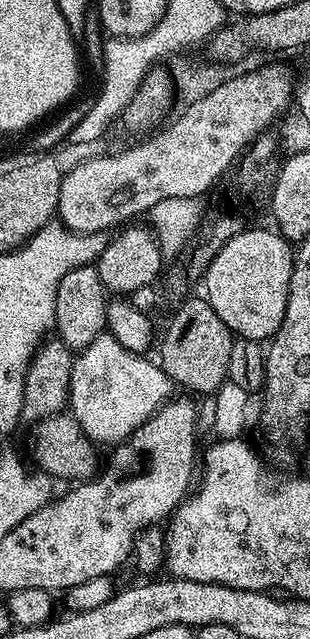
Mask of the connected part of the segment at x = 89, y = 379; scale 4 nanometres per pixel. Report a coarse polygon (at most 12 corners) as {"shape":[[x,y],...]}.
{"shape":[[105,334],[75,353],[67,407],[97,446],[174,396],[159,363]]}

